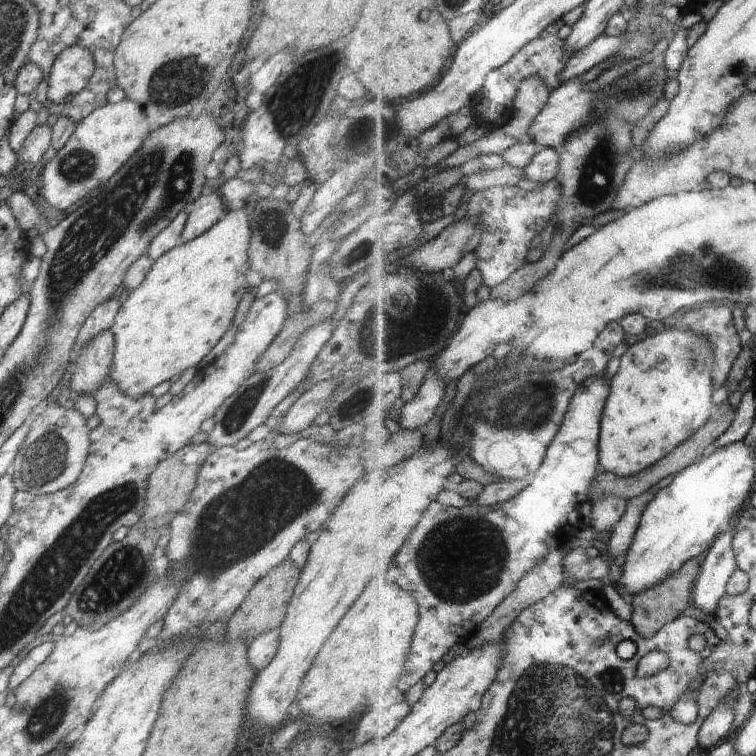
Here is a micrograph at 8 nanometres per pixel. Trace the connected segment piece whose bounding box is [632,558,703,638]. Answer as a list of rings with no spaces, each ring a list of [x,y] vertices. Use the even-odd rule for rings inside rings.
[[[694,558],[688,561],[680,572],[670,576],[666,582],[660,582],[656,588],[650,588],[646,592],[633,596],[632,621],[644,638],[654,638],[664,626],[684,617],[683,613],[690,607],[690,600],[692,600],[692,586],[696,584],[696,580],[702,576],[702,573],[703,565]]]

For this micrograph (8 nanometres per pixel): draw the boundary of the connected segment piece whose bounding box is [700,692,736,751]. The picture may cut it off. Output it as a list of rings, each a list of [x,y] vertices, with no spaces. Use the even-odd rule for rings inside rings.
[[[732,692],[729,700],[724,700],[704,723],[700,732],[700,750],[710,751],[712,745],[733,738],[730,730],[736,720],[734,707],[735,692]]]

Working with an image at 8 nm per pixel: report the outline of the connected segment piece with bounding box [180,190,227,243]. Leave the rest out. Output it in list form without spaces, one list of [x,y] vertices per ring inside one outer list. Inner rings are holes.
[[[214,190],[211,194],[204,194],[195,198],[190,204],[186,205],[185,213],[187,221],[182,231],[180,243],[198,238],[224,216],[227,204],[220,198]]]

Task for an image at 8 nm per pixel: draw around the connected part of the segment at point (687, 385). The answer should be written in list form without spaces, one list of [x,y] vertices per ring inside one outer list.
[[[677,326],[669,329],[665,329],[660,333],[650,335],[644,341],[638,342],[630,348],[623,348],[621,353],[621,365],[616,376],[612,379],[612,392],[606,405],[603,421],[601,427],[601,444],[600,444],[600,460],[602,469],[620,476],[634,476],[634,474],[640,474],[644,470],[648,470],[650,466],[658,464],[663,461],[664,458],[670,456],[674,450],[678,449],[684,442],[693,438],[695,434],[698,434],[700,430],[704,428],[711,421],[716,405],[714,404],[714,378],[712,378],[712,368],[714,368],[714,362],[716,362],[716,356],[714,356],[714,348],[712,344],[700,336],[698,332],[694,330],[680,330]]]

